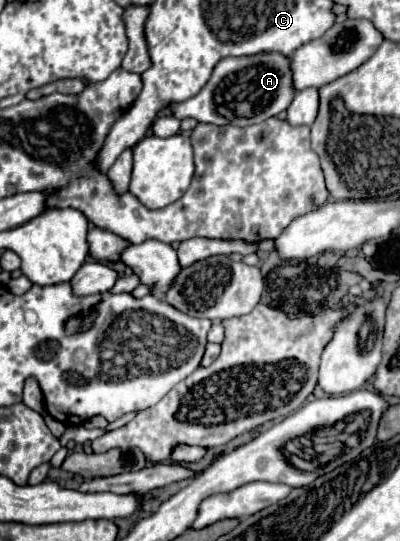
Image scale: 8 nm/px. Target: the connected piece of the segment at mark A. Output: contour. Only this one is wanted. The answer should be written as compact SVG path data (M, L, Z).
M260 52L254 56L230 56L222 58L206 82L206 86L192 98L184 102L172 102L168 110L178 118L194 118L204 124L216 126L250 126L260 124L272 116L284 112L294 100L292 86L292 56L284 56L280 52Z

